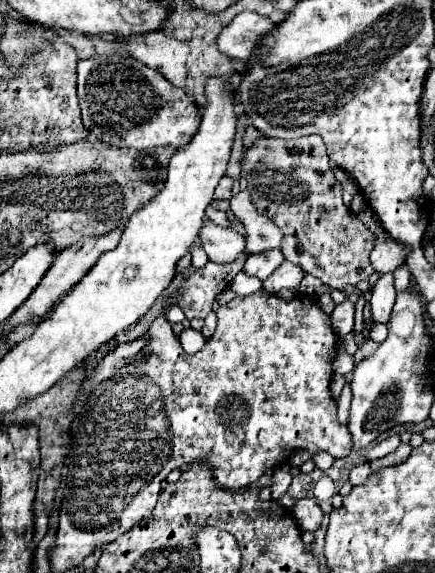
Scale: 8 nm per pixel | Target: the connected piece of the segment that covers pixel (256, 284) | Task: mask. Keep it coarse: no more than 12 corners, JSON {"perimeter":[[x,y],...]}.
{"perimeter":[[245,271],[233,279],[231,289],[245,297],[261,291],[261,281]]}

